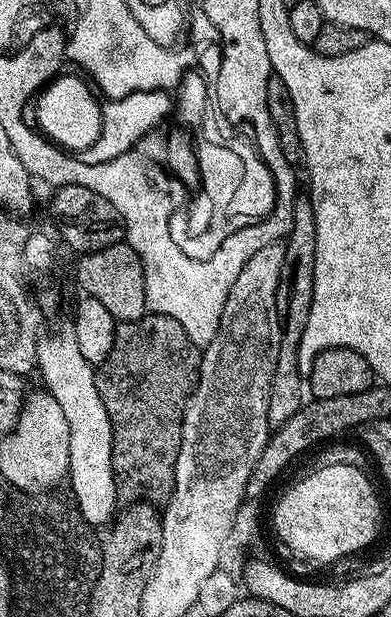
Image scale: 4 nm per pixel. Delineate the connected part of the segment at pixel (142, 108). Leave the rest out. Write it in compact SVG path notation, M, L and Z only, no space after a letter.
M66 48L59 56L58 66L64 69L86 69L88 67L88 91L90 97L98 99L98 101L108 101L106 103L106 119L104 119L104 131L98 137L96 146L98 149L106 149L106 152L95 154L92 162L97 166L106 166L108 163L117 162L118 159L125 158L125 155L133 154L137 150L141 142L156 141L157 139L172 140L179 136L180 128L176 125L178 121L178 104L179 96L183 94L184 89L176 89L176 85L170 87L154 87L152 95L144 96L140 102L130 103L127 99L122 101L112 101L112 97L108 95L106 87L100 83L100 79L96 77L95 66L89 65L84 61L68 61Z

